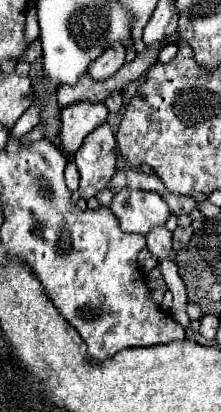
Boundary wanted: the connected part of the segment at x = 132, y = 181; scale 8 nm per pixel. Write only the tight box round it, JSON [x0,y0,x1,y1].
[124,168,180,214]

